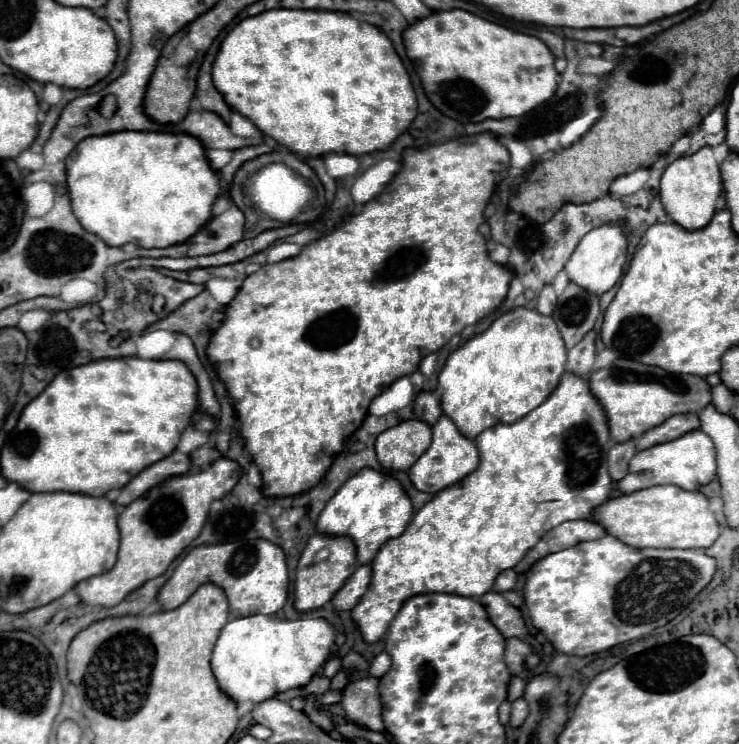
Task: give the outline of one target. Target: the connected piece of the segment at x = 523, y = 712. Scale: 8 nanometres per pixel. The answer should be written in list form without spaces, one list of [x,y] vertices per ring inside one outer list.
[[[524,698],[514,700],[514,702],[512,702],[510,724],[512,724],[514,728],[518,728],[518,726],[520,726],[520,724],[526,720],[526,716],[528,716],[528,704],[526,704],[526,700],[524,700]]]

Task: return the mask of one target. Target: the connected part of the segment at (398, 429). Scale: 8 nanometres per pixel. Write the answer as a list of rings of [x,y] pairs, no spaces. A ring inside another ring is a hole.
[[[410,418],[384,430],[376,440],[376,454],[388,470],[408,470],[432,442],[432,426]]]

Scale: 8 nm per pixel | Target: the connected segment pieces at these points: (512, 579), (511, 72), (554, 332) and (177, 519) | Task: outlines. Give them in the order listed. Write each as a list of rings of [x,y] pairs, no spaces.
[[[504,570],[504,572],[498,574],[492,590],[494,590],[494,592],[508,592],[508,590],[514,588],[516,580],[518,580],[518,574],[516,574],[514,570]]]
[[[444,10],[444,12],[432,12],[430,16],[410,24],[404,32],[402,32],[402,40],[404,40],[404,46],[406,46],[406,56],[410,60],[414,60],[418,64],[418,74],[420,74],[420,80],[422,80],[422,86],[426,90],[426,94],[432,94],[432,98],[428,98],[444,116],[452,118],[452,120],[458,120],[458,122],[482,122],[482,120],[488,120],[488,118],[508,118],[508,116],[522,116],[530,110],[534,110],[536,106],[540,106],[542,102],[550,100],[556,92],[556,86],[558,86],[558,72],[554,68],[554,56],[552,52],[548,50],[548,46],[534,38],[534,36],[528,36],[528,34],[520,34],[520,32],[514,32],[514,30],[508,30],[504,26],[498,26],[494,22],[488,22],[480,16],[474,16],[466,10]]]
[[[514,308],[496,318],[486,332],[470,338],[464,346],[454,350],[452,356],[448,356],[446,366],[438,374],[442,410],[446,416],[452,416],[452,422],[460,428],[460,432],[464,432],[464,436],[476,438],[482,430],[498,422],[512,424],[532,412],[532,408],[538,408],[558,386],[564,370],[566,346],[552,316],[538,314],[532,308]]]
[[[218,458],[210,464],[208,470],[202,470],[198,474],[172,476],[156,488],[152,488],[140,500],[128,504],[118,516],[118,560],[112,566],[112,570],[82,580],[74,586],[80,602],[90,606],[116,606],[124,600],[126,594],[140,588],[146,580],[164,574],[172,560],[200,534],[208,516],[208,506],[214,500],[226,496],[236,486],[240,476],[242,468],[238,466],[238,462],[230,458]]]

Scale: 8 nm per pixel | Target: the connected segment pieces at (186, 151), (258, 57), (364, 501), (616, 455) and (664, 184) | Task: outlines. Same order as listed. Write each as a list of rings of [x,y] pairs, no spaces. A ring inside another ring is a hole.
[[[116,132],[116,134],[108,134],[108,136],[88,136],[66,158],[66,186],[68,186],[68,194],[70,194],[72,212],[80,220],[80,224],[82,224],[82,228],[86,232],[92,232],[92,234],[100,236],[100,240],[104,240],[108,246],[124,246],[124,244],[132,242],[132,244],[136,244],[140,248],[166,248],[166,246],[180,244],[180,242],[188,240],[188,236],[194,236],[200,230],[200,226],[204,226],[206,220],[210,218],[212,204],[216,202],[216,196],[220,192],[220,184],[218,182],[220,182],[218,180],[218,174],[210,168],[202,144],[196,138],[188,136],[188,134]]]
[[[280,8],[280,10],[268,10],[258,16],[244,18],[240,24],[236,24],[226,34],[226,38],[214,58],[214,64],[212,64],[212,80],[214,80],[216,90],[224,96],[226,104],[232,110],[246,116],[262,134],[274,138],[280,146],[286,146],[290,152],[296,152],[300,156],[322,156],[328,152],[344,152],[344,154],[352,154],[352,156],[362,156],[362,154],[370,154],[376,150],[386,150],[410,126],[410,122],[418,114],[418,102],[416,102],[416,94],[412,90],[408,72],[406,72],[404,64],[400,62],[398,54],[394,52],[390,38],[378,26],[372,26],[368,22],[360,22],[346,12]]]
[[[362,468],[348,478],[338,492],[328,500],[326,508],[318,516],[318,532],[332,532],[332,536],[352,536],[358,548],[358,562],[370,564],[380,546],[404,532],[412,520],[412,502],[402,484],[374,468]]]
[[[634,440],[622,442],[622,444],[614,444],[608,452],[608,472],[612,476],[614,482],[618,482],[620,478],[624,478],[628,474],[628,462],[630,458],[636,454],[636,446]]]
[[[704,146],[694,154],[680,156],[678,160],[674,160],[664,170],[659,186],[660,198],[670,220],[676,224],[684,224],[684,228],[704,228],[704,224],[712,220],[712,212],[716,212],[716,198],[720,196],[720,192],[720,170],[710,146]]]

